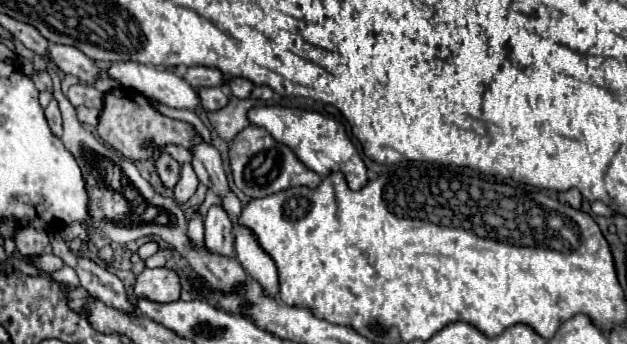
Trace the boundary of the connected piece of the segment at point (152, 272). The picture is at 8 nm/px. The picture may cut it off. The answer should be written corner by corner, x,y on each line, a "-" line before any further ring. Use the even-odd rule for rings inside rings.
146,268
134,286
136,298
174,302
180,298
180,274
172,268

